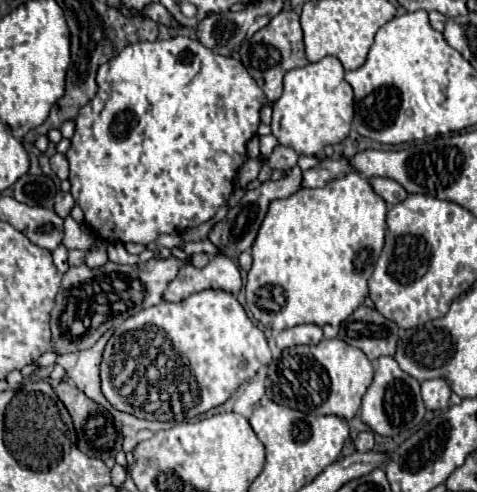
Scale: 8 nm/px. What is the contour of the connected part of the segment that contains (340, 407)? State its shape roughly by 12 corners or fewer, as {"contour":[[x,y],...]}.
{"contour":[[340,338],[292,346],[266,392],[306,414],[354,418],[374,364]]}

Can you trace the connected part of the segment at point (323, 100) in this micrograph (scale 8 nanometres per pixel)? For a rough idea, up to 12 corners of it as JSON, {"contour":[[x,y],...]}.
{"contour":[[338,58],[294,68],[272,134],[298,154],[340,144],[354,118]]}

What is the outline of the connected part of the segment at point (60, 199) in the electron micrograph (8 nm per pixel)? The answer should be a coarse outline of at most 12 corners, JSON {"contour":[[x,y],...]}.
{"contour":[[58,192],[54,210],[66,218],[74,206],[70,192]]}

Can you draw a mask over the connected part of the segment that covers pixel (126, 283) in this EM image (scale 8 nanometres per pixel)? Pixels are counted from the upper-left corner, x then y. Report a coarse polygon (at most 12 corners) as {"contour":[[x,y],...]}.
{"contour":[[184,262],[70,266],[50,352],[92,348],[114,320],[158,304]]}

